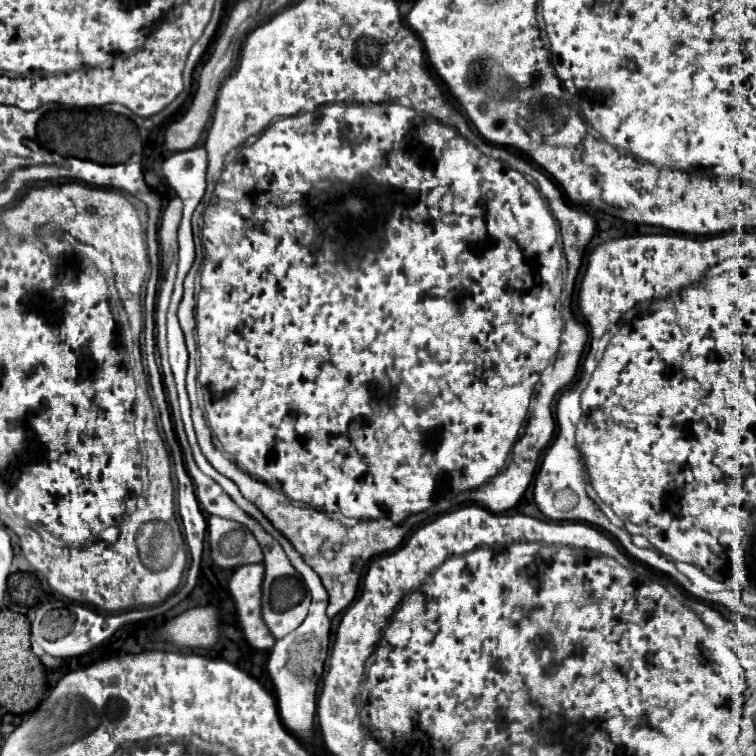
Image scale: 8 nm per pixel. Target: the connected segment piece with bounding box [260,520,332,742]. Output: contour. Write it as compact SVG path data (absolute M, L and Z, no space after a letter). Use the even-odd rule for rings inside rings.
M264 520L260 522L264 526L264 530L268 530L284 548L284 552L288 554L288 560L292 562L292 566L296 566L296 570L302 574L310 594L312 594L312 604L310 604L310 612L306 616L306 620L302 622L302 626L298 626L294 632L290 632L288 636L280 638L271 649L270 659L268 662L268 671L274 686L278 688L278 708L280 708L280 716L284 720L284 724L288 726L288 730L298 736L304 742L312 742L314 740L314 716L316 716L316 692L320 688L322 676L324 676L324 662L328 658L328 644L330 644L330 628L332 622L326 616L326 608L328 608L328 592L324 590L320 576L304 562L302 554L290 544L288 538L284 538L274 526L272 522Z

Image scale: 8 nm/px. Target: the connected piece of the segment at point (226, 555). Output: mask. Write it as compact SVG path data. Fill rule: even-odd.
M208 518L208 540L212 560L220 568L236 568L242 564L262 562L264 558L264 552L254 534L246 526L228 518Z

